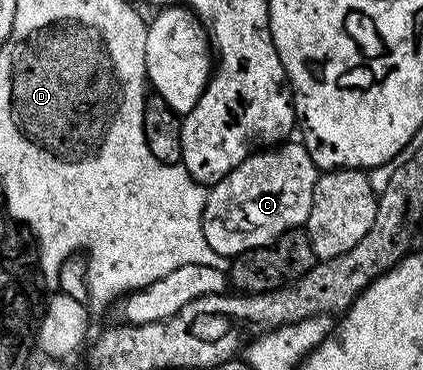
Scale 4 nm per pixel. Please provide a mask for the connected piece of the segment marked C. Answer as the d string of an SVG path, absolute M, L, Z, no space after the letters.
M284 141L270 149L256 150L241 165L237 165L221 182L208 190L207 204L203 210L203 232L209 249L224 257L234 257L252 251L255 247L264 247L272 243L281 233L304 226L313 205L313 189L319 180L320 172L309 157L302 142Z

